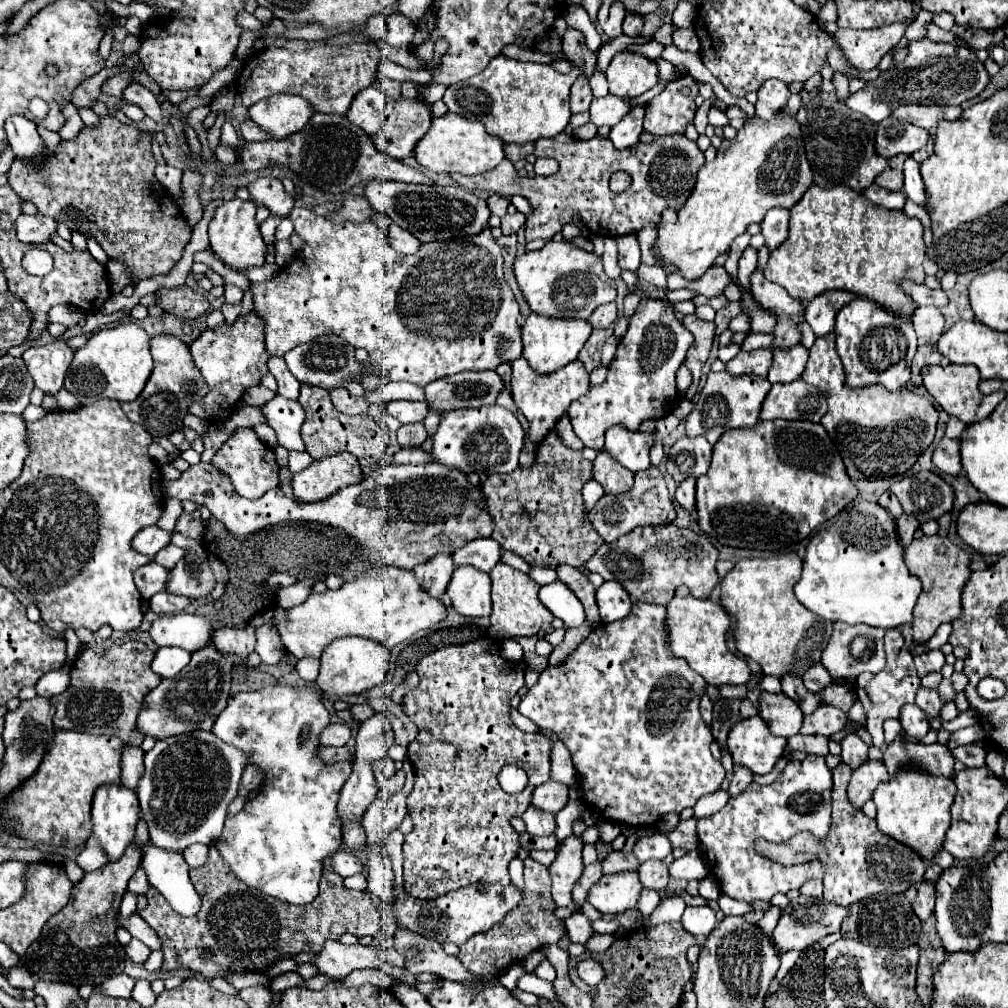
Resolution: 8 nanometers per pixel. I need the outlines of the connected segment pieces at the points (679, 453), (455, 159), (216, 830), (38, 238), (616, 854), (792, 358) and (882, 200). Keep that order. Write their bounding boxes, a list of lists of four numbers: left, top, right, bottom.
[[666,436,712,482],[414,114,504,174],[138,730,248,852],[14,214,56,244],[602,850,640,874],[768,344,808,384],[862,184,906,210]]

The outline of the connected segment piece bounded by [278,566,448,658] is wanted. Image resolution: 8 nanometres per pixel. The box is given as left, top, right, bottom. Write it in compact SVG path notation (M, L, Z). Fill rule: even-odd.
M380 566L356 576L338 590L326 590L322 594L312 592L304 604L286 610L286 622L282 622L278 630L286 652L294 654L296 658L320 658L324 648L334 638L372 638L390 650L398 642L408 640L412 634L442 622L446 616L446 604L430 594L424 594L412 570L400 566Z

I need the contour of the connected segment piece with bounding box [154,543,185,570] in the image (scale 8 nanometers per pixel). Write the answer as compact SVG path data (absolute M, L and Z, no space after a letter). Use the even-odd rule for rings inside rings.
M170 543L164 550L160 550L160 552L154 556L154 560L156 560L160 566L164 566L166 570L172 570L178 561L184 558L184 554L184 549Z

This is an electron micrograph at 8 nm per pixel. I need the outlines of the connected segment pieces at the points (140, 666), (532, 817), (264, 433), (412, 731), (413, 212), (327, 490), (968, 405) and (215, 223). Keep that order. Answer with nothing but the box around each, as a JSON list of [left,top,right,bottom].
[[50,640,162,746],[522,806,556,836],[254,424,276,448],[386,698,418,746],[364,180,490,242],[292,452,362,502],[922,364,1006,424],[208,198,266,270]]

